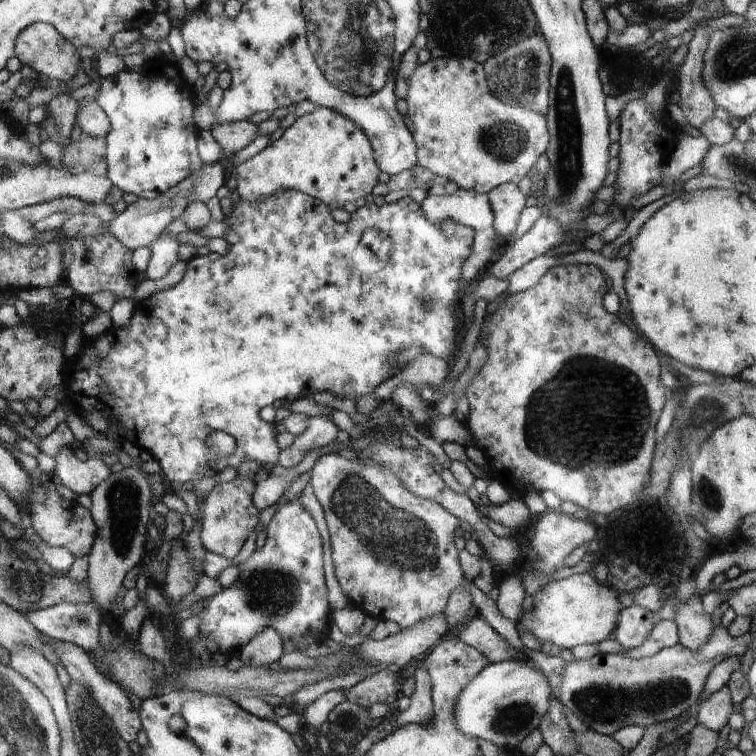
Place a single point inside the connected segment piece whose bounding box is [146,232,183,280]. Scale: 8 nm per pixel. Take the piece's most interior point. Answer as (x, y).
(166, 250)

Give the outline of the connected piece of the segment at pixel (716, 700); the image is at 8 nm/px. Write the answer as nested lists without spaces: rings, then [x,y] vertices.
[[[728,684],[706,698],[695,716],[697,728],[720,732],[728,727],[728,718],[733,711]]]

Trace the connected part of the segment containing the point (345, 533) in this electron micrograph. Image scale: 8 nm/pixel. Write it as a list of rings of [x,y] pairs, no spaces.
[[[341,452],[326,453],[317,459],[310,474],[310,484],[324,510],[330,533],[335,577],[350,608],[360,609],[377,622],[392,620],[403,629],[444,612],[451,595],[458,588],[468,588],[477,606],[476,613],[502,635],[510,646],[529,658],[544,673],[552,688],[552,694],[555,694],[555,686],[562,682],[562,672],[567,662],[559,656],[552,657],[525,647],[519,638],[517,623],[502,616],[496,602],[464,576],[463,567],[458,560],[458,550],[454,546],[454,532],[456,526],[460,526],[460,520],[456,520],[451,512],[436,501],[414,496],[392,470],[384,470],[376,462],[366,462]]]

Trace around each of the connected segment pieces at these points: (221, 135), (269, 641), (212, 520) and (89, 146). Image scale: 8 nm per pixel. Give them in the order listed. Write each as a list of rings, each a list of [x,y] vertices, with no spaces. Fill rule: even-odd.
[[[240,120],[230,124],[215,123],[211,129],[220,141],[220,148],[230,156],[246,148],[258,134],[258,125],[252,124],[250,120]]]
[[[264,628],[241,647],[240,660],[246,666],[271,668],[282,656],[283,641],[274,628]]]
[[[236,478],[230,482],[218,481],[215,488],[203,500],[205,505],[201,535],[208,551],[232,560],[245,545],[247,536],[256,530],[261,511],[253,504],[255,483],[248,478]]]
[[[83,132],[82,138],[65,148],[63,164],[64,170],[80,175],[86,172],[109,176],[109,140],[107,138],[92,136]]]

